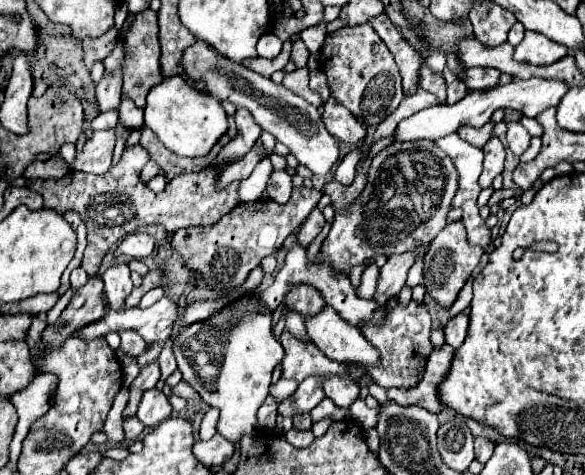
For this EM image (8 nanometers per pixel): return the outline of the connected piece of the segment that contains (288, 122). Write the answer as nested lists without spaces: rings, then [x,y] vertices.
[[[197,38],[187,50],[183,50],[181,66],[185,70],[185,76],[193,82],[203,82],[209,96],[213,96],[215,100],[219,102],[229,100],[237,108],[247,108],[253,114],[255,122],[261,126],[261,130],[273,134],[275,140],[285,144],[297,158],[297,162],[307,166],[313,174],[327,174],[337,164],[339,160],[337,140],[323,126],[317,108],[305,102],[301,96],[293,94],[281,84],[275,84],[271,78],[255,74],[253,70],[245,68],[239,62],[223,58],[223,54],[215,50],[215,46],[209,46],[201,38]]]

